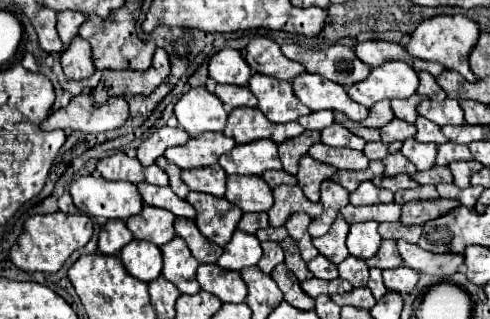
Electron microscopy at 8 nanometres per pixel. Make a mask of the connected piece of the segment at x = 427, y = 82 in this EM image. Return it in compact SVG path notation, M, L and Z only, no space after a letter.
M419 72L419 88L417 88L417 92L427 96L429 100L435 100L435 102L445 100L445 92L441 90L441 86L435 82L435 78L429 72Z

